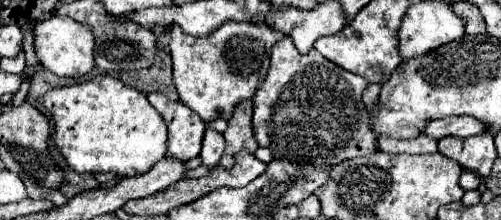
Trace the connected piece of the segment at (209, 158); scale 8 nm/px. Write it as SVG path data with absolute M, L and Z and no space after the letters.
M208 127L206 135L204 135L202 151L200 151L202 163L208 165L208 167L214 167L214 165L218 165L222 153L224 153L224 137L222 137L222 133Z

